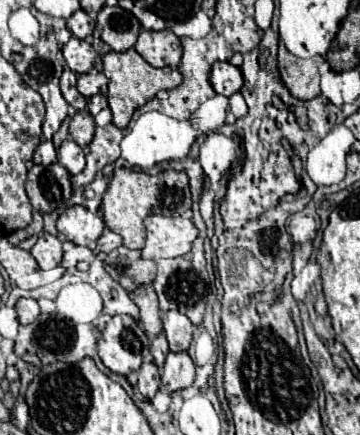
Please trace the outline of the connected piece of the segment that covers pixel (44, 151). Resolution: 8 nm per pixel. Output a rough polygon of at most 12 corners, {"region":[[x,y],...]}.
{"region":[[40,142],[34,150],[34,164],[54,164],[56,150],[52,142]]}

